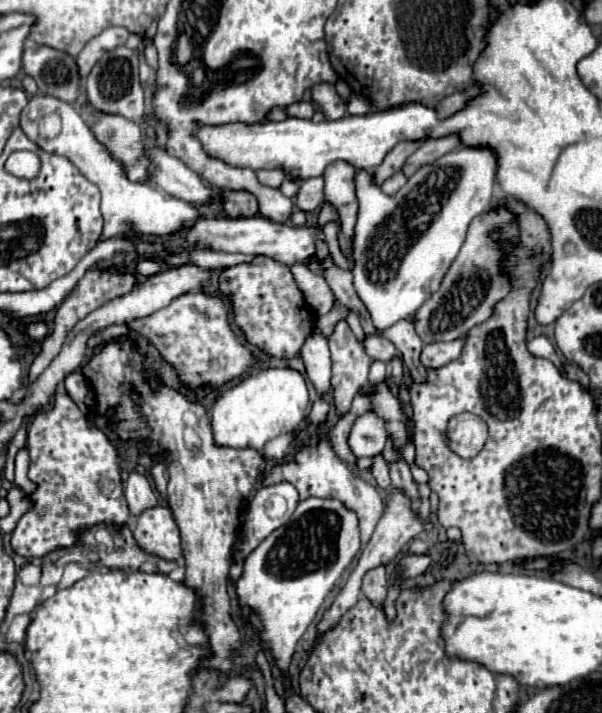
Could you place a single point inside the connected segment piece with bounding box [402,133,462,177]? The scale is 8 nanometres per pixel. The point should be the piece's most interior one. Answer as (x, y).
(433, 148)

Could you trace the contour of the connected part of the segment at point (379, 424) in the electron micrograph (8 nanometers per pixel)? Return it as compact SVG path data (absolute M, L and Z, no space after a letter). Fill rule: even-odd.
M374 411L356 417L352 431L348 435L350 451L356 457L374 457L382 453L384 445L386 445L384 421Z

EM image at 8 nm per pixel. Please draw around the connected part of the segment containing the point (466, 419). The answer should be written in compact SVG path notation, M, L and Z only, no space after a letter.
M460 413L448 421L446 435L448 435L450 449L460 457L470 459L470 457L476 457L480 449L484 447L488 429L486 429L486 423L478 415Z

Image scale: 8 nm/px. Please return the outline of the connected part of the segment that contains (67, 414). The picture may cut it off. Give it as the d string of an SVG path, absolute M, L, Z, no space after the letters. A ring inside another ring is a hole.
M56 393L54 403L32 417L26 445L30 453L28 477L38 483L38 491L30 495L34 507L20 517L12 531L12 549L18 555L42 557L52 549L72 547L82 527L128 523L130 511L122 493L118 451L66 393Z

